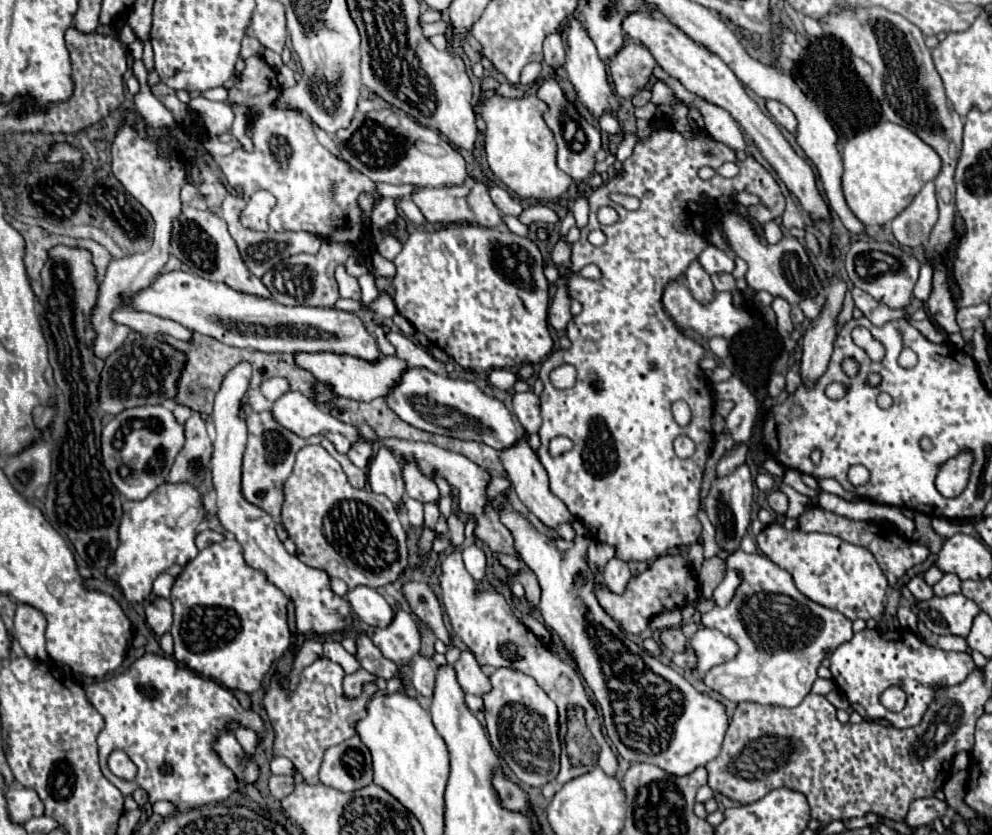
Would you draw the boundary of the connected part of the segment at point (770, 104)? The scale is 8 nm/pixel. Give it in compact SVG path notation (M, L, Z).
M766 100L766 108L768 108L772 120L774 120L778 126L786 128L790 134L796 134L798 120L796 120L794 112L792 112L786 104L782 104L782 102L778 102L778 100Z

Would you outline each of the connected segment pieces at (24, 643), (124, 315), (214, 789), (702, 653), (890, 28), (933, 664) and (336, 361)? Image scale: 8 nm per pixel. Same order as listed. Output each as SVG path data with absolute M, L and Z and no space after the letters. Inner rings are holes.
M18 604L16 616L14 616L14 638L20 642L22 650L36 660L46 660L46 618L40 610L28 604Z
M124 308L124 310L114 312L112 318L114 318L114 322L126 324L130 330L136 330L136 332L140 332L144 336L168 334L168 336L184 340L184 342L192 340L192 330L184 328L182 324L178 324L174 320L160 318L160 316L154 316L154 314L148 314L148 312L138 312L138 310Z
M144 654L126 672L112 676L108 680L92 682L84 690L86 690L86 698L90 700L90 704L106 720L106 726L98 734L98 756L100 756L102 774L124 796L132 796L132 792L136 788L142 788L148 794L150 804L160 802L160 800L170 800L178 806L178 810L184 810L184 808L202 806L202 804L208 804L208 802L220 802L220 800L228 798L232 792L238 790L238 780L230 772L230 768L226 768L218 760L218 756L214 756L214 752L210 748L214 736L218 732L224 732L224 724L230 718L234 718L234 720L242 722L244 726L252 728L258 736L264 734L264 722L260 720L260 716L252 710L244 710L230 690L216 684L214 680L198 676L196 672L192 672L188 668L180 668L174 658L166 658L166 656ZM116 748L128 752L132 762L138 766L138 774L136 774L134 782L120 780L120 778L112 776L112 772L108 770L106 758Z
M700 628L692 638L690 638L690 648L696 654L696 678L702 682L706 672L714 666L724 664L726 660L734 658L738 652L738 646L734 644L734 640L730 640L728 636L724 636L718 630L710 630L710 628Z
M840 4L838 14L830 12L822 16L820 26L840 38L854 56L864 58L872 68L872 94L878 98L882 106L882 114L886 120L900 124L914 132L922 142L926 142L942 160L942 170L934 178L936 186L936 200L940 208L940 218L932 230L932 238L926 246L928 258L936 264L934 268L934 292L930 300L926 302L926 312L932 318L932 322L942 328L946 334L956 334L960 332L960 326L956 324L956 304L952 300L952 294L946 286L946 274L940 264L940 254L946 250L950 242L954 242L956 232L954 232L954 170L956 162L962 150L962 118L958 112L954 112L954 106L950 104L942 78L938 76L934 62L932 62L932 52L924 44L924 34L910 24L904 16L898 16L890 10L884 10L880 6L874 8L848 8Z
M866 628L854 634L850 642L842 644L830 656L832 678L838 690L848 698L848 702L852 706L862 706L868 720L886 718L892 722L894 728L912 728L920 724L928 704L934 698L934 692L938 688L962 682L974 668L976 664L968 652L946 652L932 648L910 630L880 632ZM890 684L900 684L908 694L908 702L902 712L890 712L878 700L880 692Z
M296 352L294 360L300 368L308 370L318 382L330 386L334 394L352 398L352 400L364 400L364 402L370 402L378 396L386 396L390 392L390 388L398 382L398 376L408 366L404 360L400 360L396 356L382 356L382 360L370 364L370 362L358 360L354 356L328 354L328 352Z

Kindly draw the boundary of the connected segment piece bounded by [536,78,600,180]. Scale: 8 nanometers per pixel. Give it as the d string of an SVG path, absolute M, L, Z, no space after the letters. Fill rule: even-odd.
M546 78L540 82L538 90L536 90L536 98L542 100L548 108L544 112L544 122L546 126L552 130L554 134L554 140L556 140L556 146L558 146L558 152L556 152L556 162L558 162L558 168L562 172L566 172L572 180L586 180L592 176L592 170L594 170L594 154L600 150L600 132L588 124L580 112L576 110L574 102L570 102L558 82L558 78Z

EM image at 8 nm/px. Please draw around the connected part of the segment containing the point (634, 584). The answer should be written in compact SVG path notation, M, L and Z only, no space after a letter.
M666 554L650 562L640 574L632 576L632 580L626 584L624 594L614 594L604 584L596 584L594 594L604 612L616 620L624 632L642 634L654 616L666 610L682 608L686 604L694 604L700 596L700 582L696 576L692 576L692 566L682 554Z

